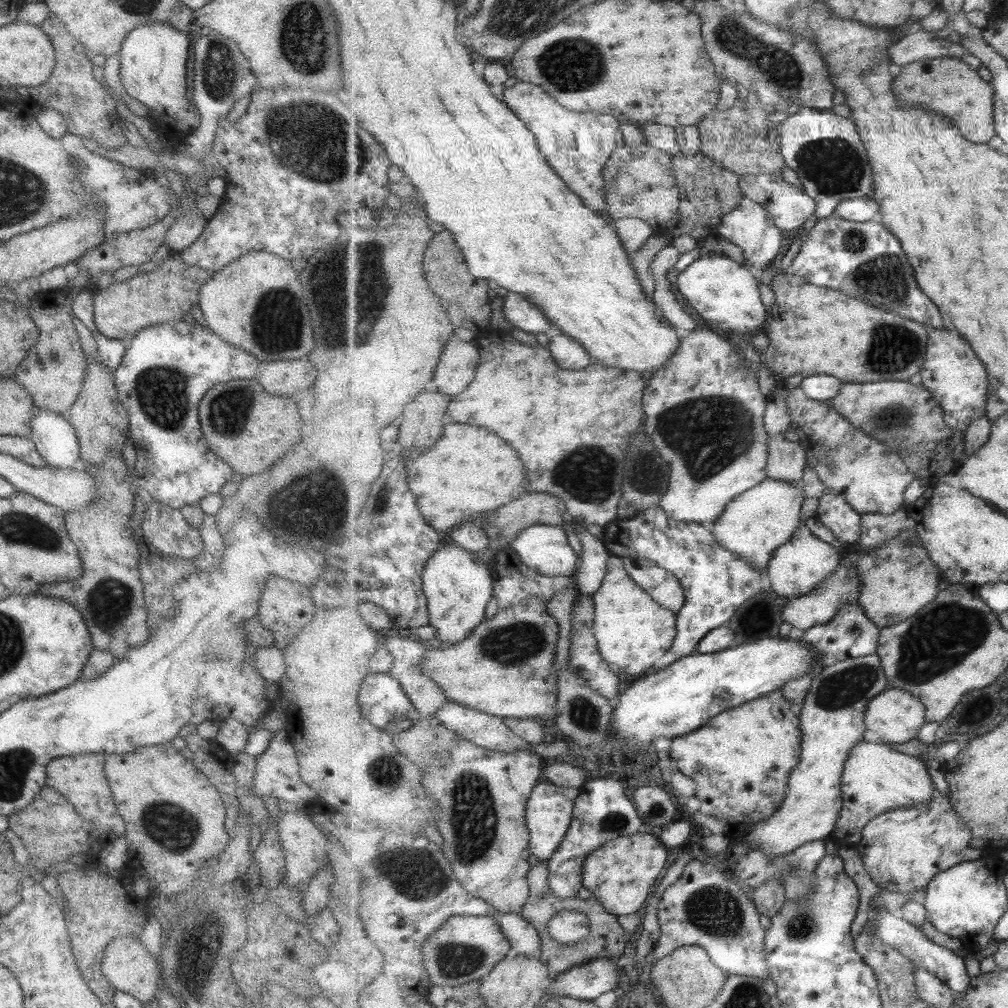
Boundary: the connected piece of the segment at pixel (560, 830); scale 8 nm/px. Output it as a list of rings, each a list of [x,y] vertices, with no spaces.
[[[545,777],[535,786],[526,807],[527,824],[531,829],[531,854],[541,861],[547,861],[562,846],[574,819],[574,809],[582,789],[562,787],[551,783]]]

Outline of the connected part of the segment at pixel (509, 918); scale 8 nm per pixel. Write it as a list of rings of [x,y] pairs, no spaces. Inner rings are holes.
[[[502,912],[497,916],[503,933],[510,940],[508,956],[531,956],[536,958],[541,953],[541,935],[533,923],[525,920],[520,913]]]

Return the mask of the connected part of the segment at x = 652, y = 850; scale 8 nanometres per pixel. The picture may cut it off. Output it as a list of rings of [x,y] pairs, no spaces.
[[[650,830],[633,836],[623,836],[603,844],[587,856],[584,869],[584,887],[603,907],[617,916],[635,914],[643,908],[651,888],[655,887],[659,874],[665,870],[669,856],[658,832]]]

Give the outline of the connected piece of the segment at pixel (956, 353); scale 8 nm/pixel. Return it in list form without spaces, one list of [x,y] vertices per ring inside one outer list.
[[[931,329],[926,363],[920,374],[924,386],[943,407],[947,425],[961,431],[963,437],[975,418],[986,416],[987,393],[991,393],[988,370],[964,337],[951,330]]]

